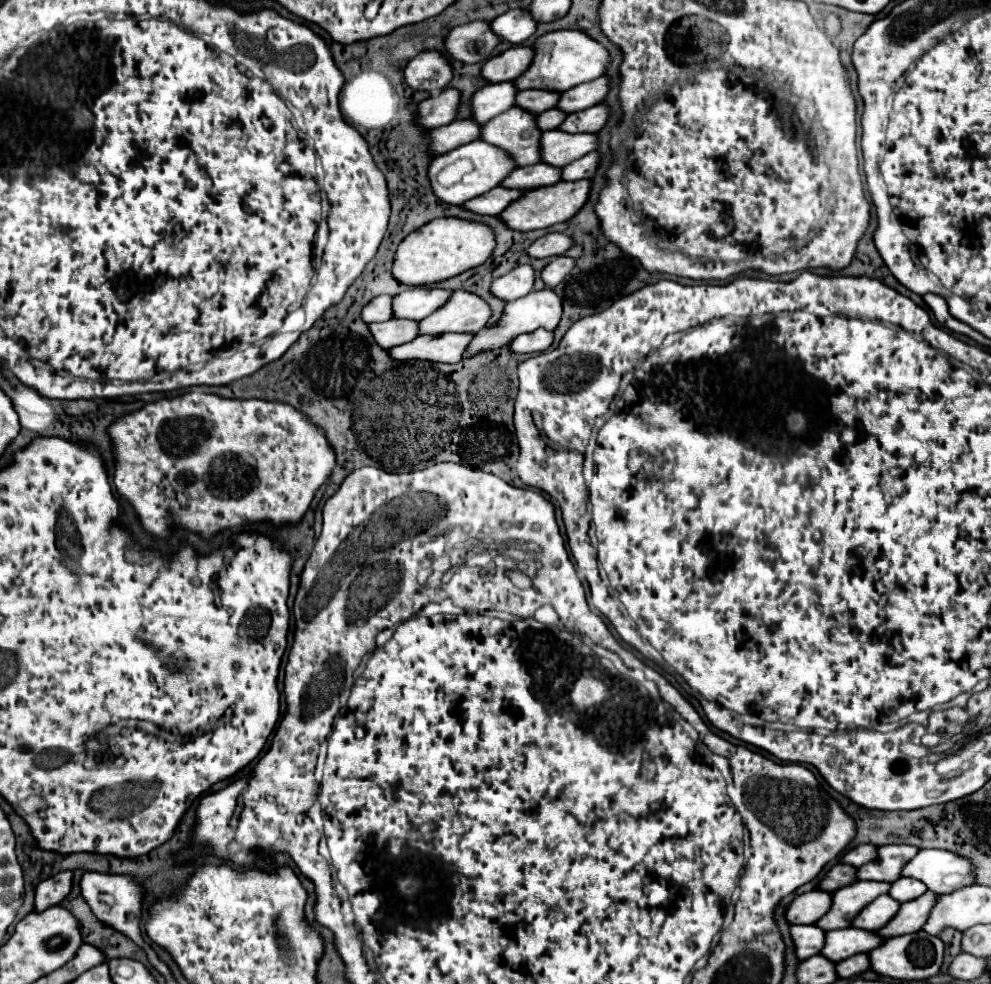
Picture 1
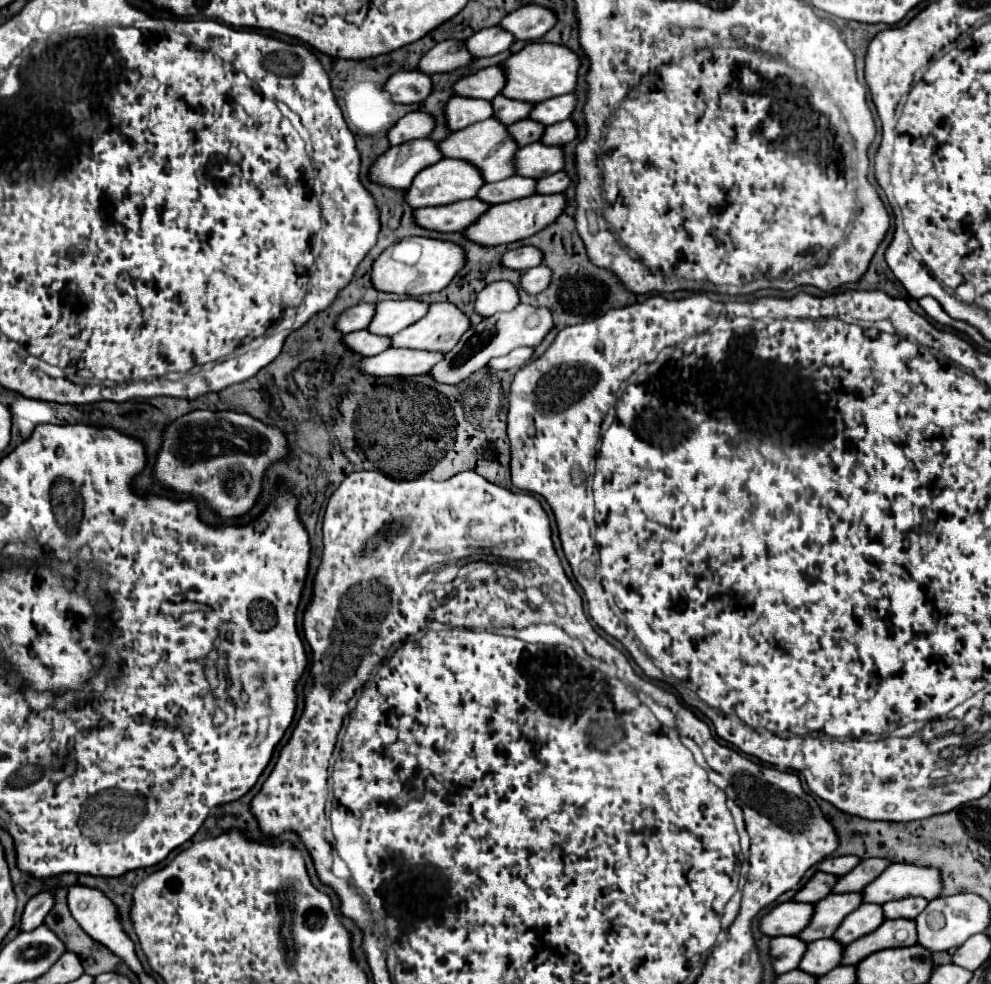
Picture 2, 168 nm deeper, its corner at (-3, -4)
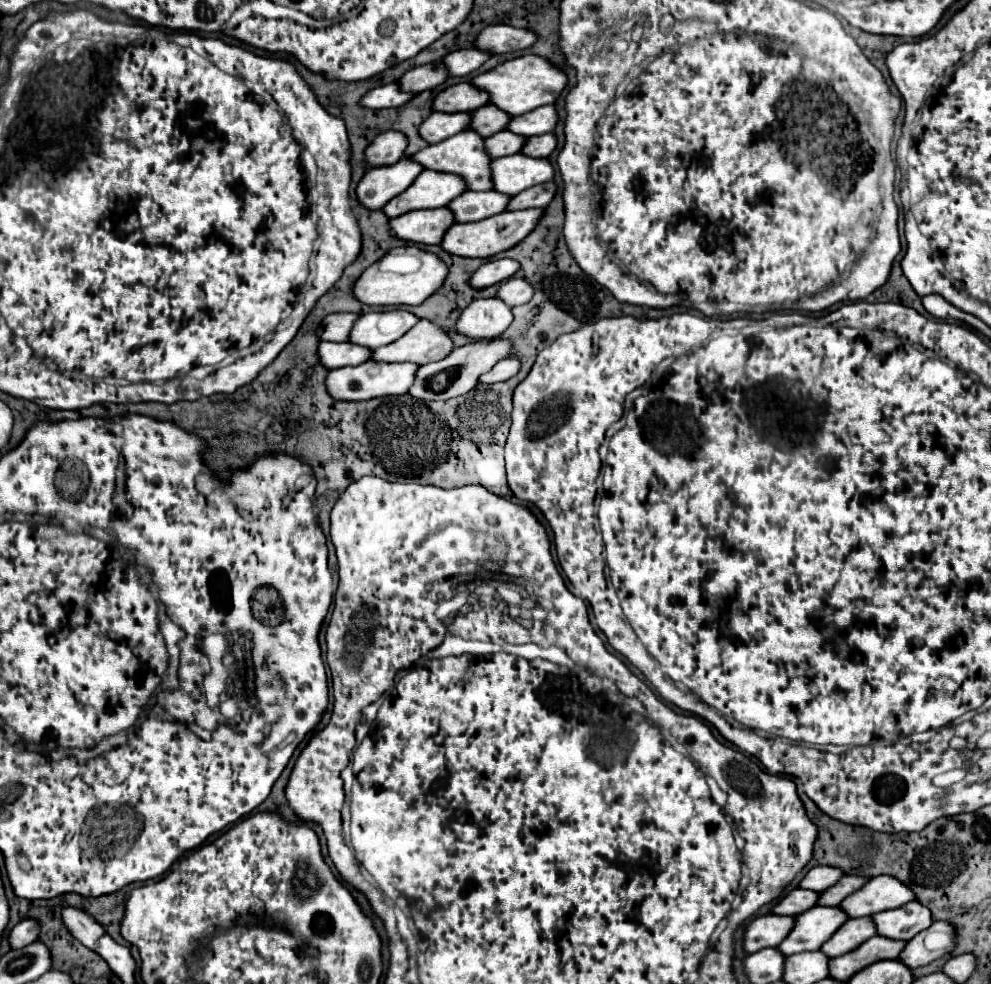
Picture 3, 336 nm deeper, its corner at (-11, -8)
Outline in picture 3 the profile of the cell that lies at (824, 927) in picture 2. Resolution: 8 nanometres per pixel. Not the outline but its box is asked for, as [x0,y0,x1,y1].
[777,906,847,956]

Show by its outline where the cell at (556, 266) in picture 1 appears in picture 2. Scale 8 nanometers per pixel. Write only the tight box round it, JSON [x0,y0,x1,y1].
[521,264,553,294]

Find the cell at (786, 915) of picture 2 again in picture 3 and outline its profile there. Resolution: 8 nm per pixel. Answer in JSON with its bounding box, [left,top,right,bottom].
[743,916,793,954]

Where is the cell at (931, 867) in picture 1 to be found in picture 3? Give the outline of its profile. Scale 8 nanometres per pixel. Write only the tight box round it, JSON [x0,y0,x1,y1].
[839,876,915,918]

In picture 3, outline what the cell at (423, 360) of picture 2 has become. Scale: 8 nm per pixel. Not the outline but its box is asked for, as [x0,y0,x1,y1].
[325,360,419,402]

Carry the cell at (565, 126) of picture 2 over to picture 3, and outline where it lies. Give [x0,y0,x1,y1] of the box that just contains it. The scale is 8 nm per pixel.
[521,134,557,158]

